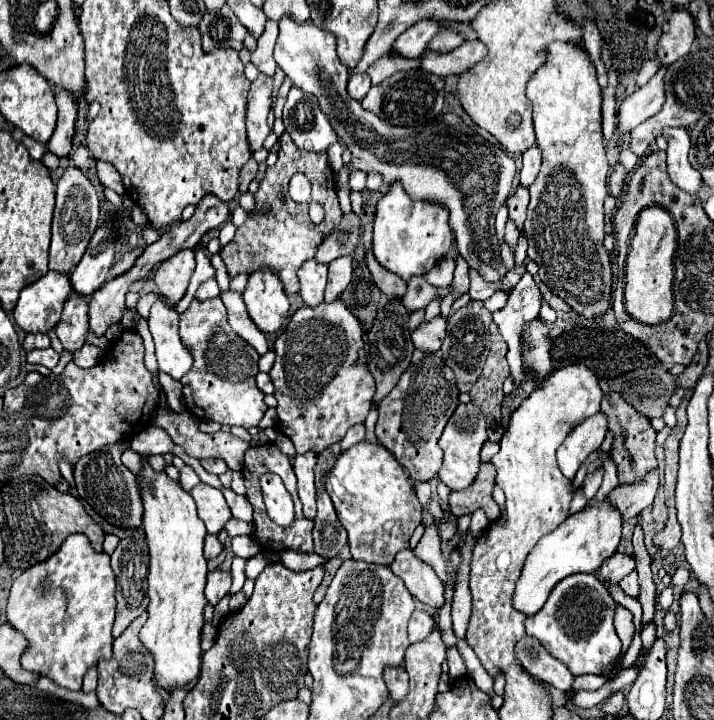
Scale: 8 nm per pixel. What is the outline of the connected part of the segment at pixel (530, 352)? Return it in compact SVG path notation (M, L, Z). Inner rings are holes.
M535 319L523 335L523 365L541 381L553 371L549 355L549 327Z

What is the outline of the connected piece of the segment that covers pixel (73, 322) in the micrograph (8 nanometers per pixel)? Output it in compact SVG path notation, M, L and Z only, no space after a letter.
M71 293L63 305L63 315L55 333L65 351L77 351L85 343L85 335L89 331L89 297L81 293Z

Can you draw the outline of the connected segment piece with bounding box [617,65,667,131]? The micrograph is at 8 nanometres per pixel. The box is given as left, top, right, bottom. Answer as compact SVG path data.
M659 65L657 73L649 79L649 83L623 101L623 105L619 107L617 123L621 131L631 131L645 119L653 117L665 105L665 73L667 65Z

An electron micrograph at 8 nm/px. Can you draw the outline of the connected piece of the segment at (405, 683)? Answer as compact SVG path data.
M403 667L387 669L385 671L385 685L389 689L389 697L393 699L393 703L403 701L409 693L409 677L407 677L405 669Z

